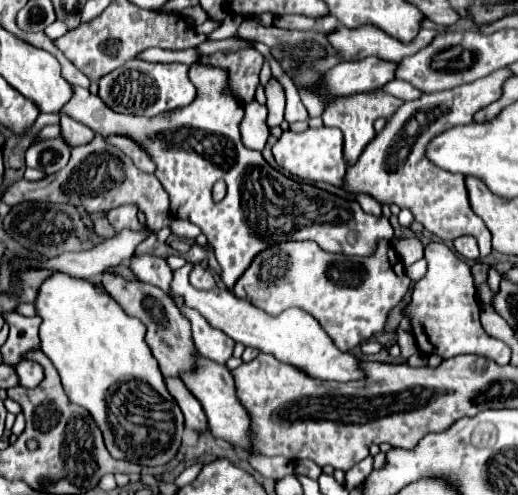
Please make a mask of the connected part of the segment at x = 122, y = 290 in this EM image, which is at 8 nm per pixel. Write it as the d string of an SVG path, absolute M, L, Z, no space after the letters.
M110 272L102 274L102 286L126 310L126 314L144 322L146 344L158 360L164 376L180 376L182 372L192 368L196 348L194 342L190 342L190 322L182 316L182 312L176 308L166 292L152 284L144 284L140 280L124 280L124 276Z

